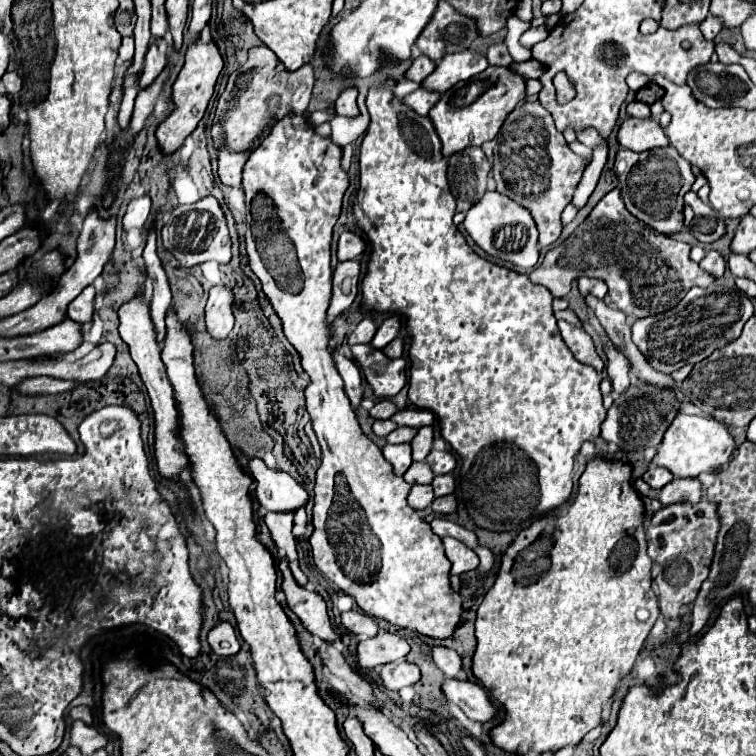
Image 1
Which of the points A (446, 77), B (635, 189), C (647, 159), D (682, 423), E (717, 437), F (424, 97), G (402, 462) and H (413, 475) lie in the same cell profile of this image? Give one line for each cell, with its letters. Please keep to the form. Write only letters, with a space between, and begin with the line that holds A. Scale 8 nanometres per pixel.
A
B C
D E
F
G
H

